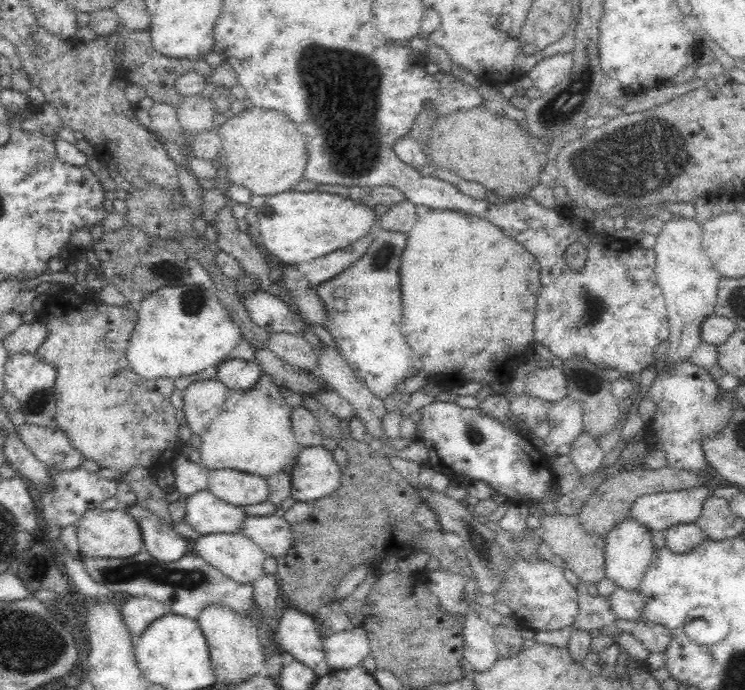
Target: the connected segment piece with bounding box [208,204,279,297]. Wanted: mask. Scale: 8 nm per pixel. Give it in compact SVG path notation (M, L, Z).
M231 204L220 209L217 217L208 227L217 231L217 246L219 251L231 254L246 273L251 274L259 282L259 290L265 293L279 295L277 285L270 279L270 268L264 255L248 237L248 232L240 232L237 220L232 216Z

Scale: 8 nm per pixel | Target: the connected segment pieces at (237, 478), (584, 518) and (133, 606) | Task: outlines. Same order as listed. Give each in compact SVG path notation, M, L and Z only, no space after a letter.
M220 468L209 470L207 477L209 492L233 506L243 508L265 502L268 498L267 479L262 476Z
M640 464L629 466L626 470L619 470L618 473L612 474L609 478L592 492L588 501L584 503L581 511L577 514L580 526L588 533L604 536L610 532L616 524L620 524L626 516L630 515L632 504L640 498L648 494L656 494L656 492L671 492L693 487L708 486L725 486L728 482L715 473L703 476L703 474L695 474L692 470L682 470L680 468L663 467L657 470L645 469Z
M133 597L121 607L122 621L126 623L130 636L137 640L154 620L164 616L167 608L150 597Z

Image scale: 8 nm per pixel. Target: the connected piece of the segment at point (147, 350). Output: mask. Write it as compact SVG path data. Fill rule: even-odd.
M191 282L187 284L192 284L192 286L186 286L186 284L184 284L184 286L163 286L162 288L151 292L144 298L144 300L141 300L139 305L137 305L137 321L131 332L129 345L126 351L126 358L130 363L131 369L144 380L152 380L154 378L172 378L176 380L177 378L182 378L182 376L198 374L199 372L206 370L206 368L219 364L227 354L232 352L233 348L236 348L238 342L243 338L239 325L232 320L227 308L221 303L221 300L218 298L214 289L207 289Z

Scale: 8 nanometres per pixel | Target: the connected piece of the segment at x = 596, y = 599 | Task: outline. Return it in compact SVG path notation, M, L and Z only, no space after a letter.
M594 591L579 596L579 613L571 624L576 630L590 632L594 628L602 629L604 626L611 627L617 619L614 611L610 608L604 596Z

